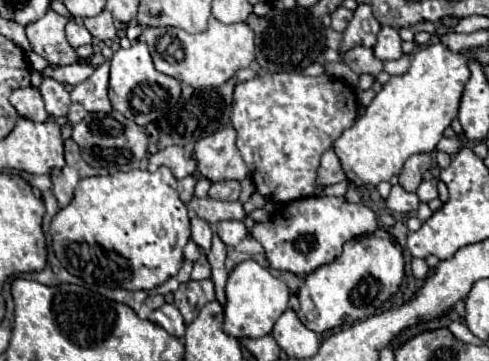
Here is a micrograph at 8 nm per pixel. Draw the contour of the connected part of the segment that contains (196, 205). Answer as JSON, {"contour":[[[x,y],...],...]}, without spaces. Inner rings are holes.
{"contour":[[[194,196],[188,202],[188,208],[194,210],[200,218],[208,220],[210,224],[216,224],[220,220],[244,220],[246,218],[246,212],[240,202],[222,202],[222,200],[214,200],[210,196],[206,196],[206,198]]]}

